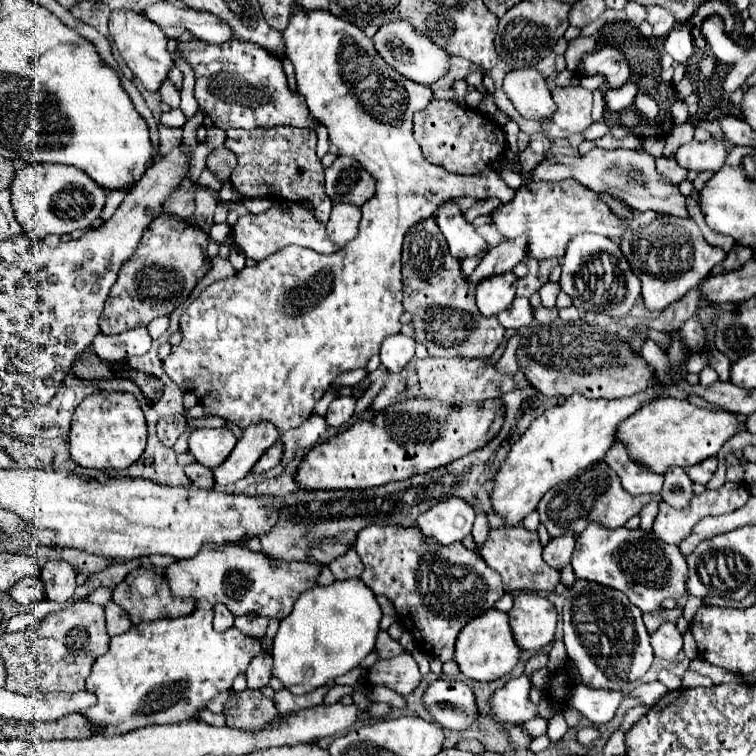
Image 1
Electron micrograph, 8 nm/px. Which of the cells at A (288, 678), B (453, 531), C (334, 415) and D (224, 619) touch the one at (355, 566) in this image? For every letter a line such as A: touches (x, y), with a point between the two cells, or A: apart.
A: touches (347, 578)
B: apart
C: apart
D: apart

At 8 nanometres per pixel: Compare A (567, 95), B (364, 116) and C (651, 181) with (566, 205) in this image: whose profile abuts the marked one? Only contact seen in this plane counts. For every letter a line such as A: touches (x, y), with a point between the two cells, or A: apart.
A: apart
B: touches (511, 200)
C: touches (564, 179)

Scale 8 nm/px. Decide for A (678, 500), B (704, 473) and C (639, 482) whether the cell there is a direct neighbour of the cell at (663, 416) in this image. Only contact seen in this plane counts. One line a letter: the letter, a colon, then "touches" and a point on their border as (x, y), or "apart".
A: touches (673, 465)
B: touches (700, 461)
C: touches (637, 460)

